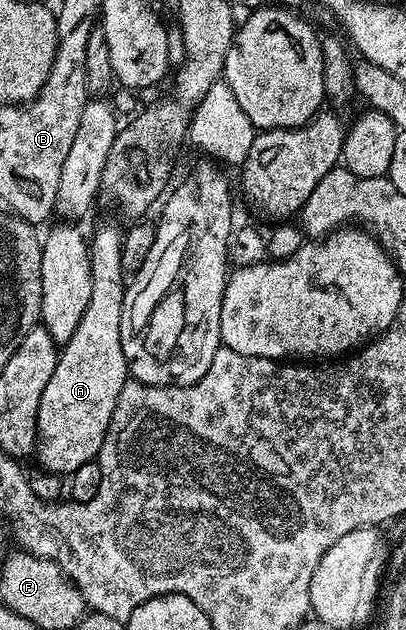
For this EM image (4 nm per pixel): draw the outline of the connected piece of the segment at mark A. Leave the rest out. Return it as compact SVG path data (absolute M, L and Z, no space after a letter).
M115 224L101 225L95 237L90 237L89 247L93 294L89 294L89 306L85 306L73 338L58 349L59 361L37 410L37 457L46 471L60 474L69 474L98 457L109 430L109 418L113 418L113 406L117 406L117 394L121 394L129 379L125 350L121 350L121 310L123 295L127 293L121 262L121 228Z

